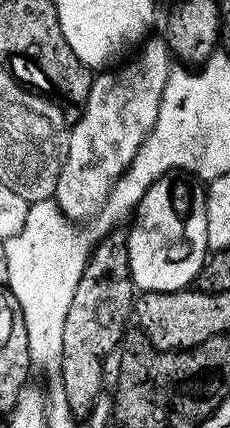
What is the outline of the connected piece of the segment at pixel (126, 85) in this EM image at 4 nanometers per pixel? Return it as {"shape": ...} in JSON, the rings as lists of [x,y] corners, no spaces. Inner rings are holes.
{"shape":[[[160,39],[152,40],[143,42],[141,53],[125,69],[116,67],[93,76],[90,95],[84,100],[80,118],[76,125],[74,121],[68,134],[68,154],[54,194],[60,212],[68,219],[88,219],[96,213],[108,197],[112,184],[127,171],[138,147],[152,131],[170,72],[167,44]]]}

